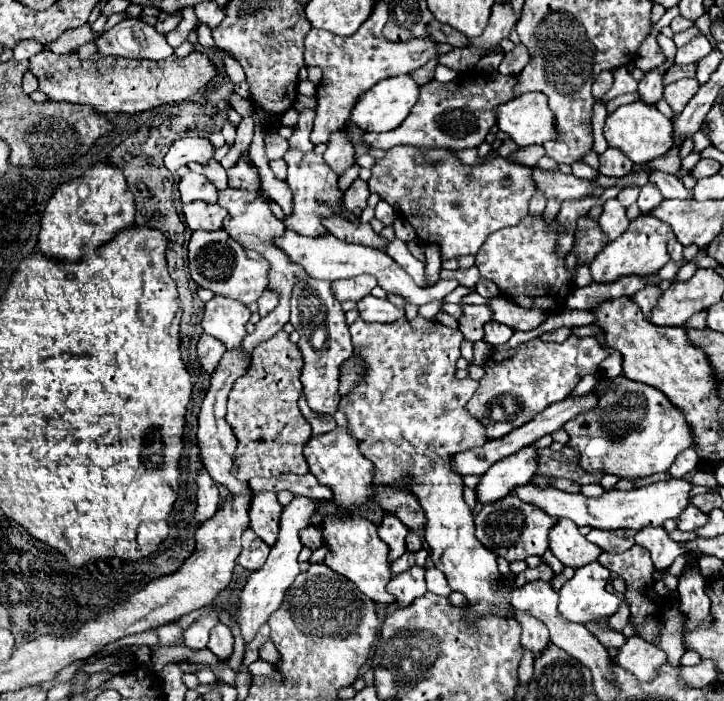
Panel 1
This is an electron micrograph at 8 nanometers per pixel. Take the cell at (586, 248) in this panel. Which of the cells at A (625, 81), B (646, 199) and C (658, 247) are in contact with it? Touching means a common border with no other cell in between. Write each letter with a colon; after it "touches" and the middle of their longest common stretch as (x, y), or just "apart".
A: apart
B: apart
C: touches (598, 253)

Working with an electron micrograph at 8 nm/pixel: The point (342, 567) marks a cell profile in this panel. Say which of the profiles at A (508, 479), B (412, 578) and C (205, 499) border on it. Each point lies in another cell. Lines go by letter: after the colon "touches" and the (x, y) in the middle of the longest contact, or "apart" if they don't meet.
A: apart
B: touches (390, 592)
C: apart

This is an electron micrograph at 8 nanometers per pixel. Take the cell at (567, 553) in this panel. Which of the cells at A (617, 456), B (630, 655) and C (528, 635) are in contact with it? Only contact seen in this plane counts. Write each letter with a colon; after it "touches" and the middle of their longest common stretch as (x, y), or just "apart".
A: apart
B: apart
C: apart

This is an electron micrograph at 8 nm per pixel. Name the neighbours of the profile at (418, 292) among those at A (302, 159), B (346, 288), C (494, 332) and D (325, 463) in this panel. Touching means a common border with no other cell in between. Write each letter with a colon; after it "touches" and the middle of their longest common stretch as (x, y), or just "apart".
A: touches (303, 234)
B: touches (358, 274)
C: apart
D: apart

